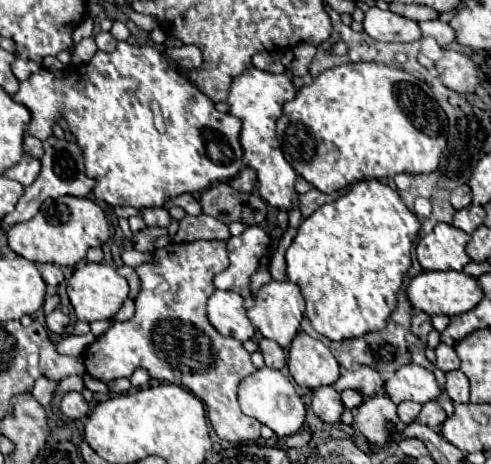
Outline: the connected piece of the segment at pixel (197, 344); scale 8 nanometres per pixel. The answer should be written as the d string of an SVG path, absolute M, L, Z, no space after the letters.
M191 241L191 243L171 243L165 249L155 251L155 263L139 265L137 275L141 279L141 291L135 299L135 315L129 321L117 323L113 321L111 327L95 339L95 343L85 351L83 363L87 367L87 373L101 379L103 383L109 383L119 377L131 377L131 373L137 367L145 367L153 379L181 385L189 391L193 391L205 405L207 415L213 423L215 433L221 439L227 439L231 443L247 443L255 441L259 437L261 423L253 417L247 417L241 413L237 403L237 385L241 379L251 375L255 371L251 363L251 355L245 351L243 343L235 337L223 337L207 319L205 307L207 299L211 297L213 289L213 277L221 273L229 265L227 247L225 241Z

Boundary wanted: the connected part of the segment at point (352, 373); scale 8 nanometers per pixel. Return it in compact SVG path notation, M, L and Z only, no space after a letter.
M357 365L349 371L343 371L343 375L337 379L337 383L333 387L337 391L355 389L355 391L363 393L365 397L371 397L383 387L383 379L377 369L367 367L367 365Z

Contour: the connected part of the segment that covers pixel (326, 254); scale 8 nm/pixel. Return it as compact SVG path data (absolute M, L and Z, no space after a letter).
M375 179L357 181L349 193L333 203L321 205L311 217L307 217L297 231L297 237L285 253L287 277L299 285L307 303L305 317L313 329L331 341L355 339L371 331L381 331L387 319L397 307L397 293L403 283L403 275L411 267L411 247L421 229L417 217L405 207L397 191Z

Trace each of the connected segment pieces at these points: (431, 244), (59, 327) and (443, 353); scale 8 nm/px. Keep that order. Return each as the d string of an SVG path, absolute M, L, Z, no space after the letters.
M437 223L417 245L417 259L427 271L461 271L471 259L465 253L469 235L449 223Z
M55 309L51 315L47 315L47 329L53 335L59 335L59 337L67 335L69 325L71 325L71 319L61 309Z
M439 343L435 347L435 353L437 353L437 361L435 365L445 373L445 371L453 371L453 369L459 369L459 357L455 353L455 349L451 345L445 345L445 343Z

